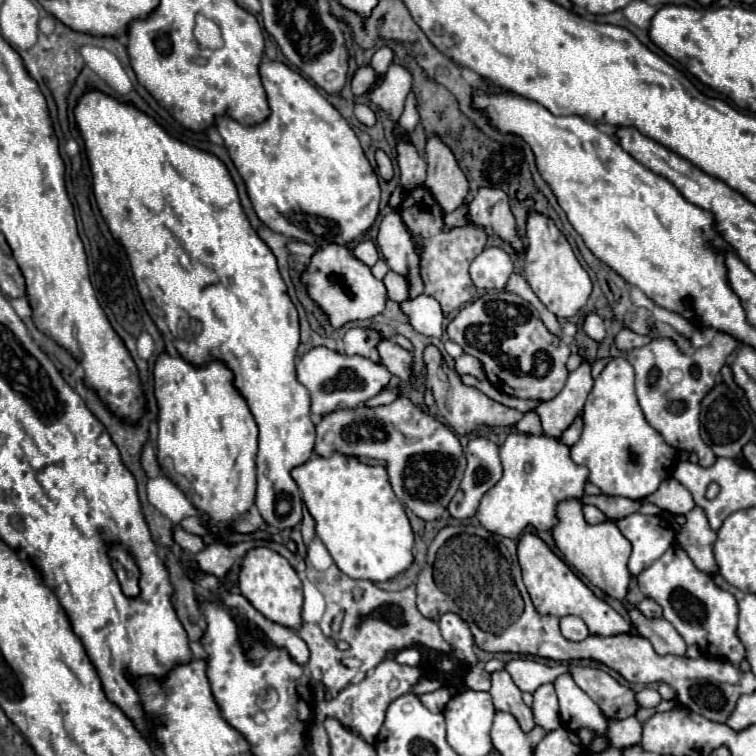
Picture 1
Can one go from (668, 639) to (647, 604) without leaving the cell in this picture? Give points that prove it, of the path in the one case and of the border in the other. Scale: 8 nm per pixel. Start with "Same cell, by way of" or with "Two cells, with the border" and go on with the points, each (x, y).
Two cells, with the border (637, 607), (639, 609), (639, 612), (641, 612), (641, 614), (643, 614), (645, 618), (657, 619), (663, 617)

